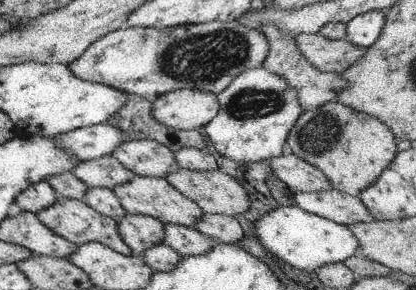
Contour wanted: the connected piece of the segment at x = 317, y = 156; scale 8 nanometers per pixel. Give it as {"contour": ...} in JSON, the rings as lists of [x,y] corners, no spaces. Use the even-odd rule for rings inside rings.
{"contour":[[[337,100],[303,111],[295,122],[294,129],[289,132],[287,143],[293,154],[321,170],[330,179],[333,189],[357,197],[389,167],[397,153],[397,139],[387,125],[380,119],[355,111]]]}

